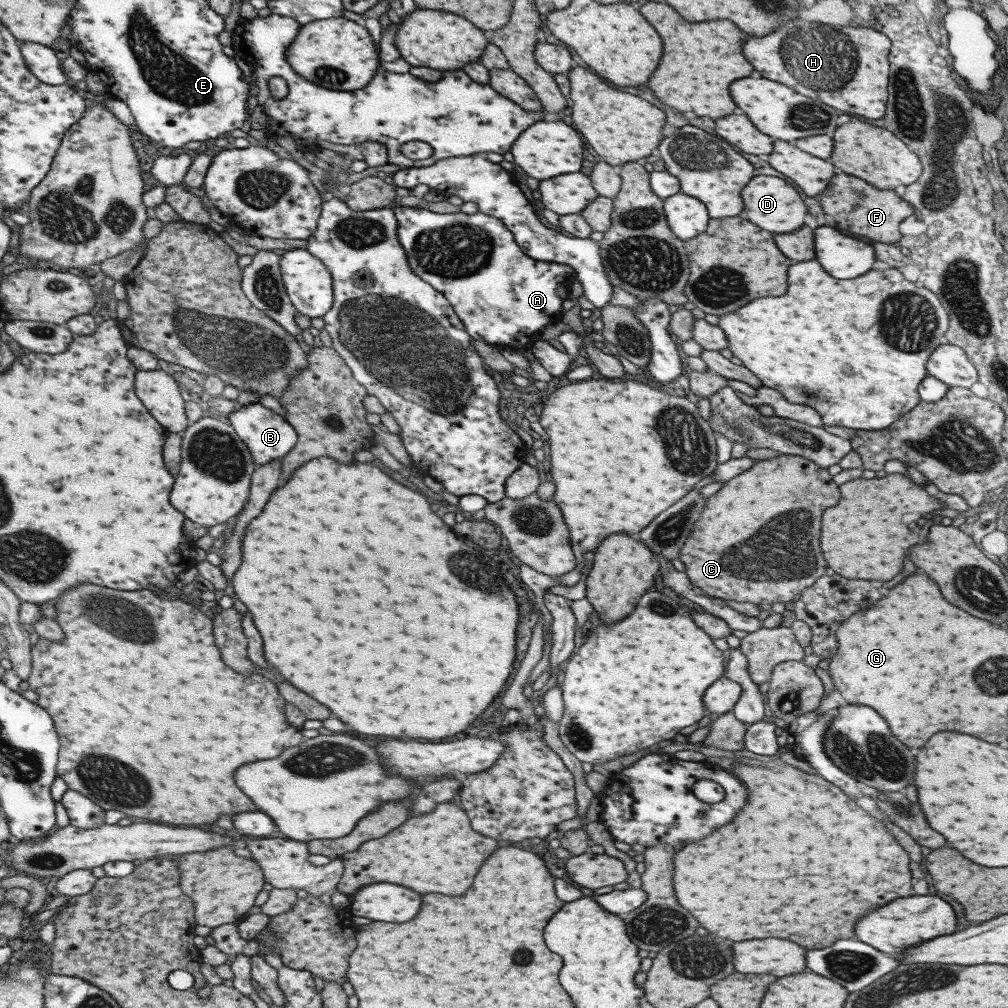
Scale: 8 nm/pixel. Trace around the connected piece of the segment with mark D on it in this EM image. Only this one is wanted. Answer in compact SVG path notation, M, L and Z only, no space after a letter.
M753 175L749 179L749 184L741 188L741 200L743 200L743 210L739 216L773 234L793 232L803 224L803 216L807 212L795 188L783 182L779 176Z

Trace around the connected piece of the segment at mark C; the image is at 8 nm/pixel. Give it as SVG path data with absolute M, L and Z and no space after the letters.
M785 454L771 458L771 460L754 460L747 470L725 481L719 490L706 499L700 517L694 522L693 530L681 545L678 559L683 563L684 573L688 581L707 596L734 600L735 602L750 602L751 604L767 603L771 605L774 602L783 602L789 605L793 596L800 594L817 578L825 575L827 564L823 562L821 552L819 552L819 518L821 518L821 512L827 506L837 504L837 500L839 500L838 484L832 481L832 476L827 473L827 469L817 467L814 462L807 460L807 458Z

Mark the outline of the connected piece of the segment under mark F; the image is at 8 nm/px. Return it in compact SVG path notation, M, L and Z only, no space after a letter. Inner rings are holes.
M835 174L833 180L829 180L829 188L825 188L825 192L819 196L819 204L823 208L827 208L825 214L829 214L835 220L835 226L839 230L845 230L855 236L865 236L869 240L883 242L883 244L897 242L900 238L897 226L904 218L915 212L908 202L895 196L891 190L881 192L881 190L865 184L863 180L857 180L847 174ZM825 202L831 202L831 204L825 206ZM843 204L847 204L849 210L841 210L841 208L845 208Z

